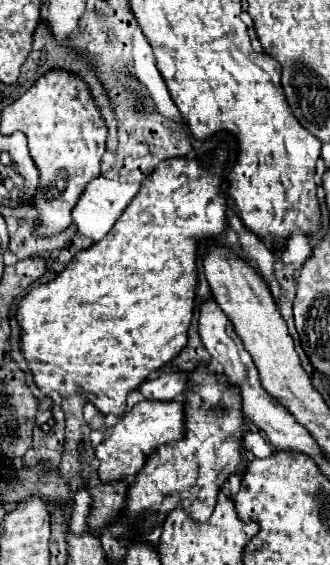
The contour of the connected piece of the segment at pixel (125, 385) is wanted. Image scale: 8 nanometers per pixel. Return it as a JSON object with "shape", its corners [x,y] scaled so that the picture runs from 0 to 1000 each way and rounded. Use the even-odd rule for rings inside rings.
{"shape":[[[679,257],[642,288],[521,278],[455,306],[430,324],[388,373],[364,381],[352,402],[279,437],[224,451],[212,469],[152,501],[109,504],[61,533],[48,565],[61,572],[61,625],[85,639],[103,678],[145,703],[170,692],[182,703],[248,699],[309,735],[376,735],[382,703],[467,657],[521,639],[570,604],[570,579],[588,547],[594,441],[630,416],[667,416],[685,391],[673,338],[679,292],[691,267]]]}

